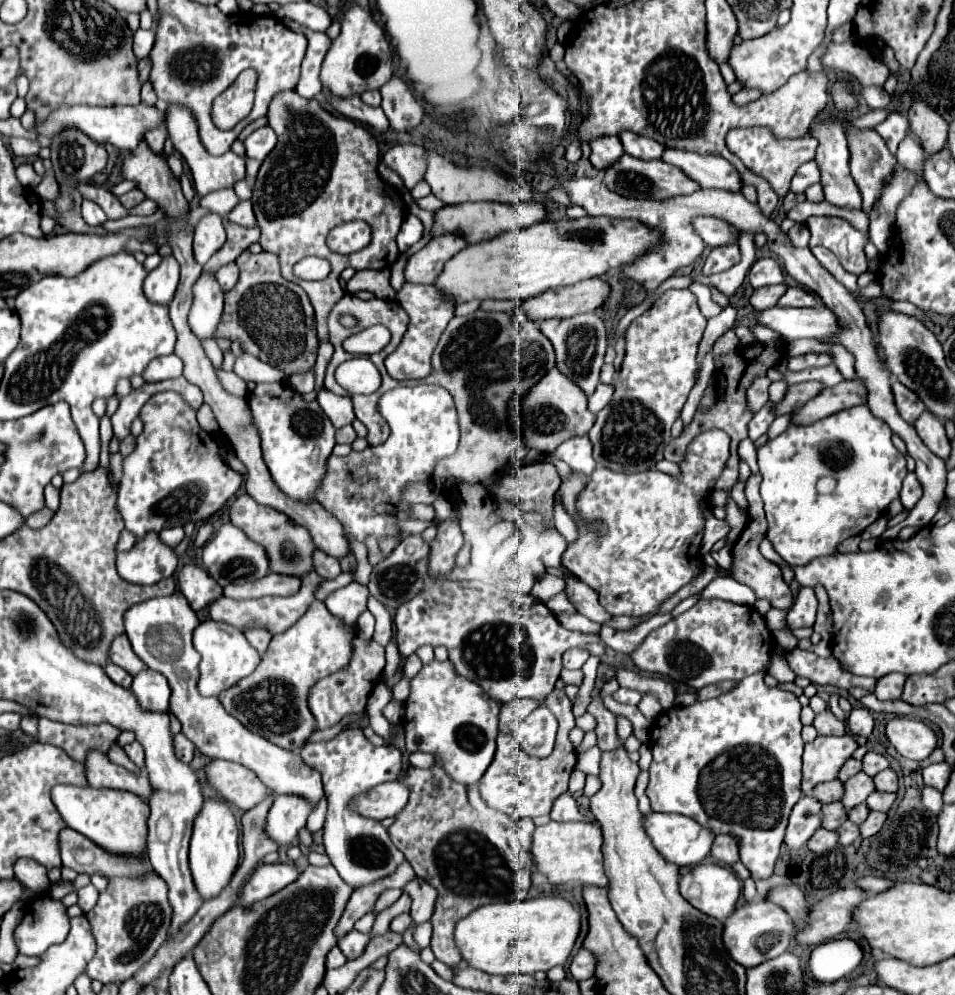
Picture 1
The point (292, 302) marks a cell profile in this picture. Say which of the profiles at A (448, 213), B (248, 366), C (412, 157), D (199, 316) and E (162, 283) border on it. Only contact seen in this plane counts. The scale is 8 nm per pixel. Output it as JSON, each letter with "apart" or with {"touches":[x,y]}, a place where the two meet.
{"A":"apart","B":{"touches":[265,361]},"C":"apart","D":{"touches":[221,315]},"E":"apart"}

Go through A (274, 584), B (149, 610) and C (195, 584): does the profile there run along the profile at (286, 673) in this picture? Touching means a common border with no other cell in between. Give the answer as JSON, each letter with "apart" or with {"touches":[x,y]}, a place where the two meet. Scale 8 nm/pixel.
{"A":"apart","B":{"touches":[253,731]},"C":"apart"}

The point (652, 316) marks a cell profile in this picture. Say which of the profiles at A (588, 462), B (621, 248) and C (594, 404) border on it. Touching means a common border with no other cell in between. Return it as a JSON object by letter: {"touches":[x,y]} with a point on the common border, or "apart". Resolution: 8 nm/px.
{"A":{"touches":[592,450]},"B":"apart","C":{"touches":[610,400]}}

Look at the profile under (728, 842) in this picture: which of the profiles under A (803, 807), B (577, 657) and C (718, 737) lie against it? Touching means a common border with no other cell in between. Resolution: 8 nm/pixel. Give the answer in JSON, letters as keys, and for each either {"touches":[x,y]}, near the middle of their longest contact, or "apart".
{"A":"apart","B":"apart","C":{"touches":[735,839]}}

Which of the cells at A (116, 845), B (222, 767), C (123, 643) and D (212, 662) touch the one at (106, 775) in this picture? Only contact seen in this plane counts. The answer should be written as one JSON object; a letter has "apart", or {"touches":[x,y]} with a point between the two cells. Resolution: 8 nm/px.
{"A":{"touches":[114,789]},"B":"apart","C":"apart","D":"apart"}

